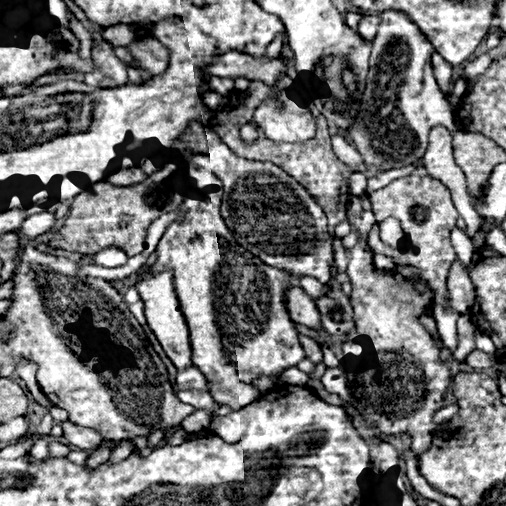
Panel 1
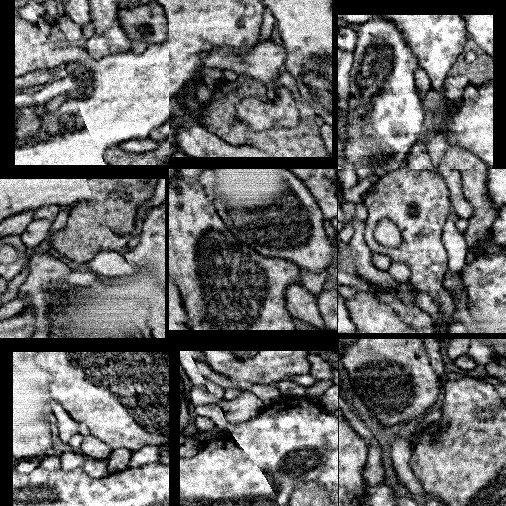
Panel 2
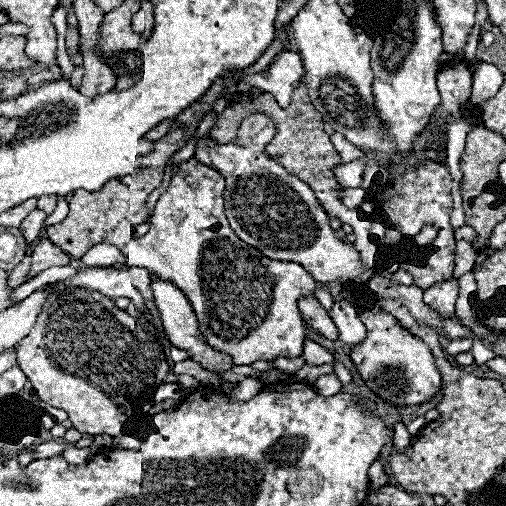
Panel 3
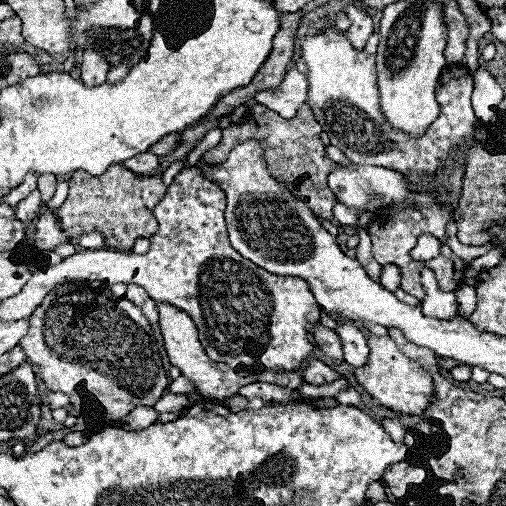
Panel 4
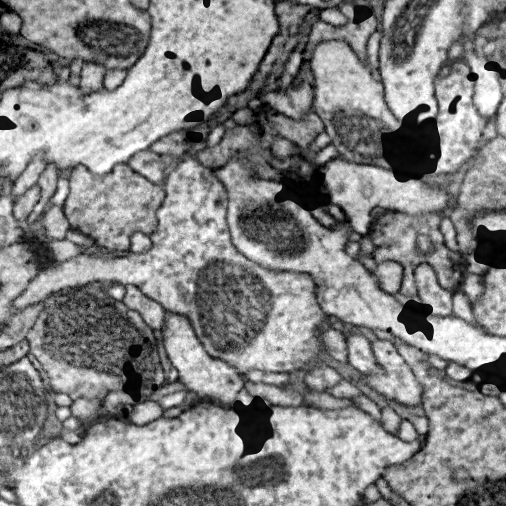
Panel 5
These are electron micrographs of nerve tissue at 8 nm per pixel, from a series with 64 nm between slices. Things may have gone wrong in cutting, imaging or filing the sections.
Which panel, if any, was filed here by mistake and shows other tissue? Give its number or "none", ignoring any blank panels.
none

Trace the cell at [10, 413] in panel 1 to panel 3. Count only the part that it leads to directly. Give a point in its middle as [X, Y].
[4, 387]

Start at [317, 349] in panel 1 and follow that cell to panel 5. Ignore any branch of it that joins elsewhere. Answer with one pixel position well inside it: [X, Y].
[322, 377]

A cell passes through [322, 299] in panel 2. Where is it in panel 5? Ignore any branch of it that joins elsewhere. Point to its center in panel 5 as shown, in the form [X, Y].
[360, 350]

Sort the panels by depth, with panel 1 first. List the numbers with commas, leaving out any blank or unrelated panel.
1, 2, 3, 4, 5

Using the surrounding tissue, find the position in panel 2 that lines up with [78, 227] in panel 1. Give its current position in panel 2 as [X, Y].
[80, 236]

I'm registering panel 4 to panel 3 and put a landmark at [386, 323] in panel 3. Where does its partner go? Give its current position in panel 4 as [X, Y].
[387, 339]

